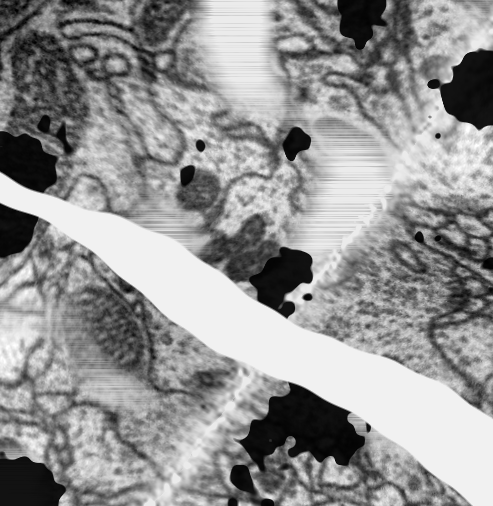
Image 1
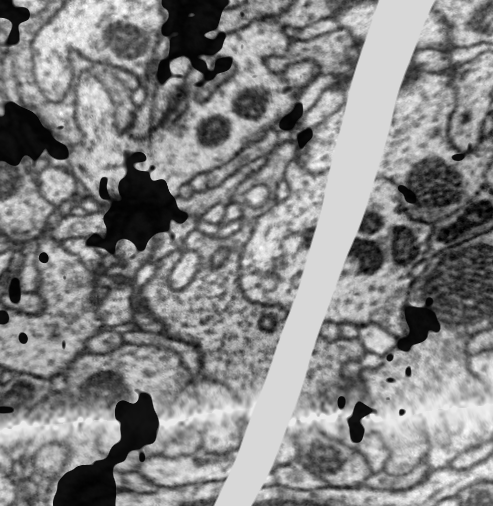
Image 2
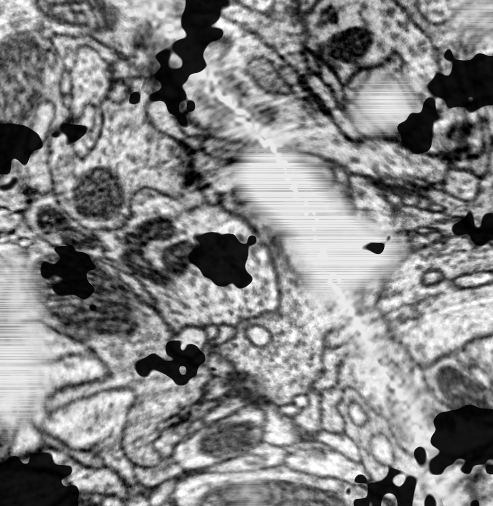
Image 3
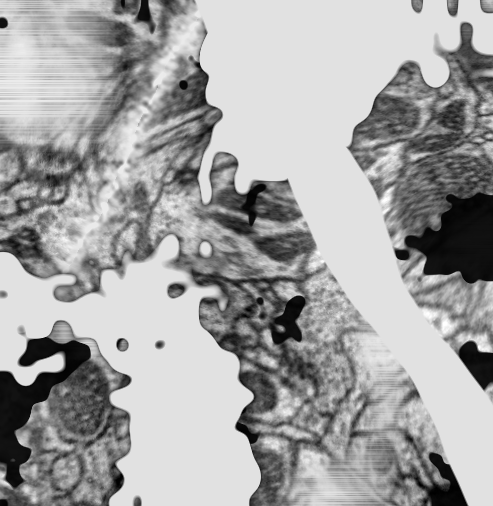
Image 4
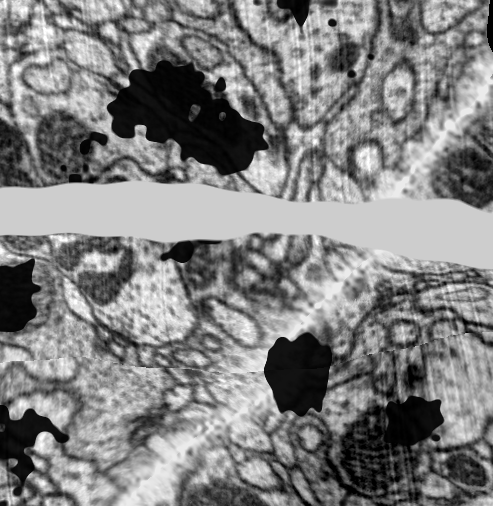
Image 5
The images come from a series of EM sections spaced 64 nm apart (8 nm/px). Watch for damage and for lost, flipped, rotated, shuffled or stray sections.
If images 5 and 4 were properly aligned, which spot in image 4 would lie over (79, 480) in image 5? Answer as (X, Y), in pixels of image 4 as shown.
(345, 417)

